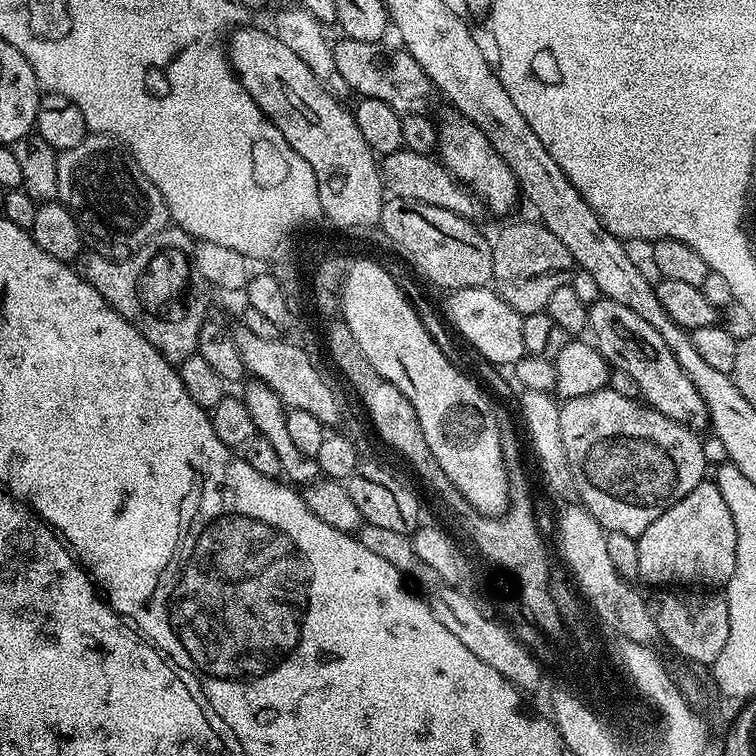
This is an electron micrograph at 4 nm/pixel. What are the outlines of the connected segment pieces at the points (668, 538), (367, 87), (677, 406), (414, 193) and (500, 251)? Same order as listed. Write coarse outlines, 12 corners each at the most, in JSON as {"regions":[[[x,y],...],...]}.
{"regions":[[[708,478],[636,545],[652,586],[724,586],[734,518]],[[332,44],[334,66],[360,98],[427,113],[430,78],[403,47]],[[601,298],[591,343],[648,407],[696,430],[706,402],[650,322]],[[401,150],[380,175],[397,200],[475,221],[482,201],[439,159]],[[539,222],[492,240],[491,283],[521,316],[574,275]]]}

